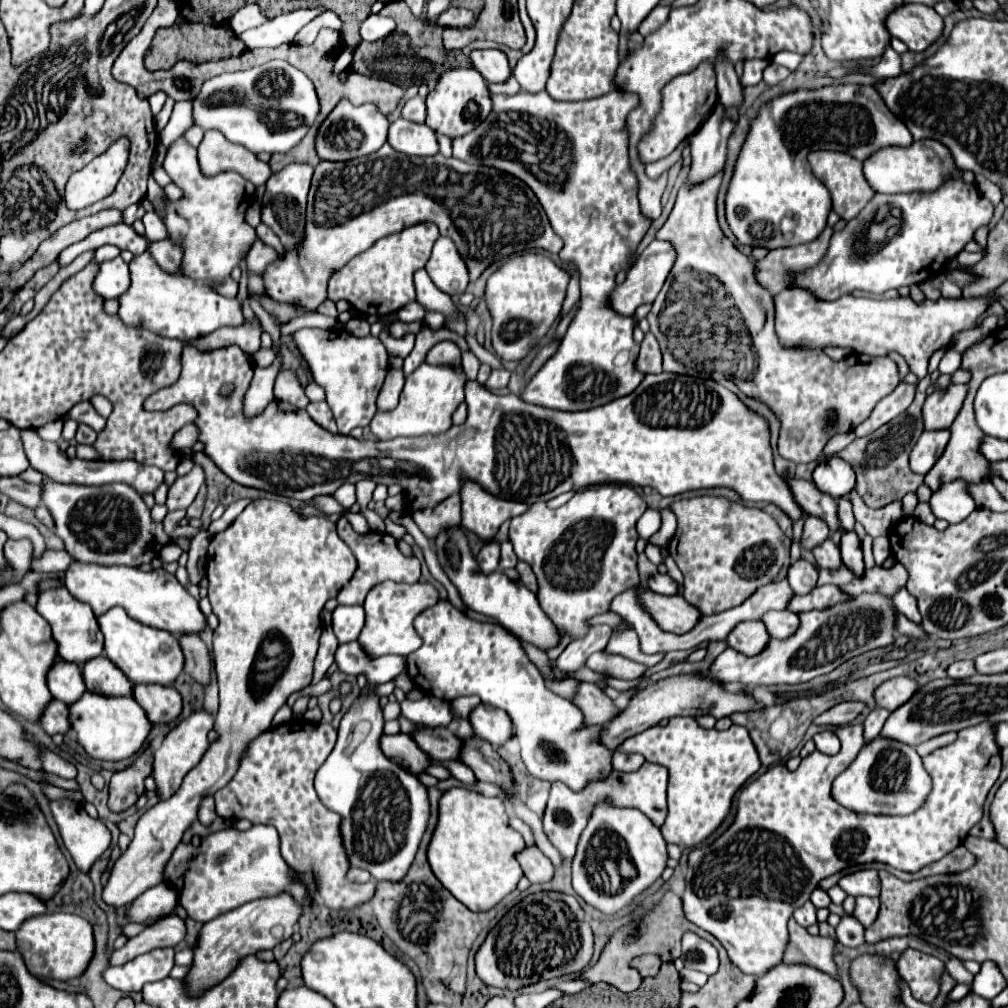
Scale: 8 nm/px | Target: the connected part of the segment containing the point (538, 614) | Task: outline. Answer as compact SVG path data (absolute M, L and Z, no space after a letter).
M460 528L442 532L434 540L434 548L438 552L440 564L446 570L446 574L450 570L450 580L458 588L458 592L460 592L466 606L470 606L472 610L476 610L476 612L480 612L484 616L496 618L506 630L510 630L522 642L534 644L540 650L550 650L550 648L556 648L560 644L562 638L558 634L558 628L544 614L544 610L540 608L538 598L536 598L534 592L530 592L522 582L508 580L502 572L492 572L488 576L478 572L476 560L472 558L470 548L468 548L468 540L466 540L466 536L464 536L464 532Z

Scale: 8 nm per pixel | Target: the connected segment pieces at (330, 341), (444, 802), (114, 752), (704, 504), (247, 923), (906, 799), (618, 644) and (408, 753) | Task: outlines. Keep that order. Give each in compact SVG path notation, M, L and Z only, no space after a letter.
M302 328L292 334L296 348L306 360L316 384L326 390L326 402L334 412L338 432L350 434L356 426L368 426L376 414L376 398L388 372L388 354L380 346L380 338L352 336L340 330Z
M450 788L440 798L440 818L428 846L428 862L438 880L472 912L484 912L502 902L510 892L516 890L524 876L516 854L526 846L524 838L508 824L504 802L498 796L484 796L472 788Z
M86 692L70 706L70 720L78 742L92 758L98 760L126 760L134 756L144 746L152 730L152 722L134 698L96 696L92 692Z
M716 496L678 500L670 508L678 518L678 528L668 552L684 574L684 598L702 614L730 610L760 586L784 578L790 566L790 538L764 510Z
M280 894L276 898L258 898L258 900L246 902L238 908L206 922L200 930L200 936L198 936L198 942L194 948L192 970L186 976L188 992L192 996L200 994L200 990L224 980L240 958L244 958L248 954L256 954L258 950L266 950L266 948L272 950L282 940L290 938L292 926L298 920L298 916L302 914L302 910L304 910L302 906L296 906L296 902L292 902L290 894Z
M876 738L862 746L856 760L832 784L832 796L844 808L866 814L912 814L924 806L932 792L932 778L922 766L918 752L888 738Z
M614 630L606 650L614 652L614 654L622 654L622 656L626 656L630 660L642 662L644 666L654 666L664 656L664 654L652 654L652 656L642 654L640 646L638 646L638 636L636 636L634 630Z
M396 734L386 736L382 740L382 750L388 760L396 762L398 766L404 766L406 770L414 774L424 774L426 768L430 768L430 756L416 746L414 738L410 734Z

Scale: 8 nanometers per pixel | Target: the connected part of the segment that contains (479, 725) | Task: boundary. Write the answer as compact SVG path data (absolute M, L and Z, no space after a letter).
M480 704L470 714L470 724L476 736L480 736L486 742L492 742L494 748L500 748L514 738L514 724L508 718L508 714L504 714L504 710L500 708Z

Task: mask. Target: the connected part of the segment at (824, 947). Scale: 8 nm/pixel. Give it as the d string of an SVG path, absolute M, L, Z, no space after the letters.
M788 928L790 944L784 954L786 964L806 964L818 968L832 978L840 978L838 966L834 962L834 948L838 944L836 938L830 936L812 936L806 928Z

